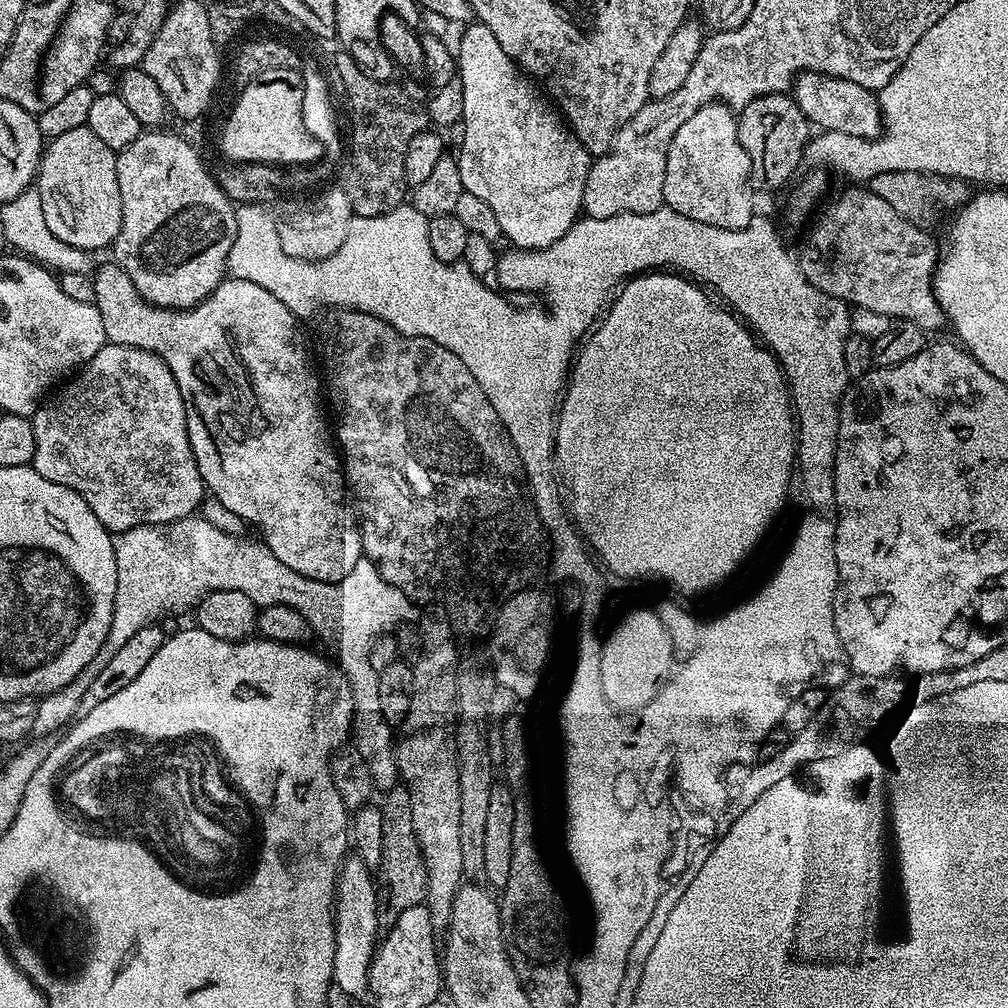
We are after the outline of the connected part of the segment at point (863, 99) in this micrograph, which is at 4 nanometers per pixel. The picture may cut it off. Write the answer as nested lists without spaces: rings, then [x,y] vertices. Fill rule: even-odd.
[[[801,72],[797,75],[790,89],[790,95],[802,110],[802,114],[807,118],[809,125],[815,126],[817,129],[869,138],[879,136],[882,131],[882,117],[877,93],[866,86],[858,86],[858,82],[850,82],[846,78],[838,78],[822,72]]]

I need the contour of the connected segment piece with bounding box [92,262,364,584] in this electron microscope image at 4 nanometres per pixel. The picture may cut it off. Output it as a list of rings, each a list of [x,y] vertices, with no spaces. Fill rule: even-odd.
[[[109,262],[95,269],[92,281],[94,282],[94,294],[96,309],[98,314],[102,314],[102,326],[104,327],[104,338],[109,344],[121,344],[131,348],[141,348],[147,352],[158,354],[170,366],[170,374],[174,374],[174,382],[178,382],[178,390],[182,394],[182,402],[186,406],[186,426],[188,427],[188,437],[190,446],[194,450],[194,462],[198,462],[198,474],[204,479],[204,487],[226,510],[234,510],[249,525],[257,528],[269,550],[278,558],[278,562],[286,562],[290,570],[298,570],[311,580],[321,580],[327,584],[335,584],[336,581],[346,578],[350,570],[360,559],[364,547],[360,541],[360,525],[353,509],[344,501],[346,496],[346,481],[344,479],[344,469],[342,467],[342,457],[334,443],[334,432],[324,421],[324,412],[320,409],[322,404],[322,380],[312,369],[312,364],[308,361],[308,352],[304,349],[304,340],[300,337],[298,318],[270,290],[262,290],[249,280],[237,280],[235,278],[225,278],[220,281],[218,287],[213,290],[201,304],[196,304],[193,308],[159,308],[156,304],[146,302],[139,294],[138,290],[119,264]]]

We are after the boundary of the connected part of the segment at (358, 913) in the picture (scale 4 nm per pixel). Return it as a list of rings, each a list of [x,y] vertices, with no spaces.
[[[352,858],[347,861],[342,872],[342,887],[338,892],[338,909],[336,917],[336,950],[334,952],[334,970],[332,978],[335,987],[341,988],[348,996],[365,995],[368,992],[368,975],[370,974],[372,960],[376,957],[378,941],[381,939],[380,932],[380,908],[382,912],[382,900],[376,897],[376,884],[372,881],[373,873],[367,864],[359,858]]]

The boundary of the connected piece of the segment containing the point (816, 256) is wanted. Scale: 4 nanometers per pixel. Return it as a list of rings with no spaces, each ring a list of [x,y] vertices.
[[[848,187],[852,188],[842,189],[833,200],[825,199],[815,213],[816,221],[809,226],[804,245],[798,251],[798,263],[804,277],[823,292],[851,302],[855,307],[874,310],[889,318],[913,320],[925,330],[945,327],[945,310],[932,288],[932,279],[936,277],[938,261],[942,256],[941,249],[936,249],[935,238],[926,229],[919,228],[915,219],[898,214],[898,210],[894,210],[890,202],[878,198],[871,187]]]

